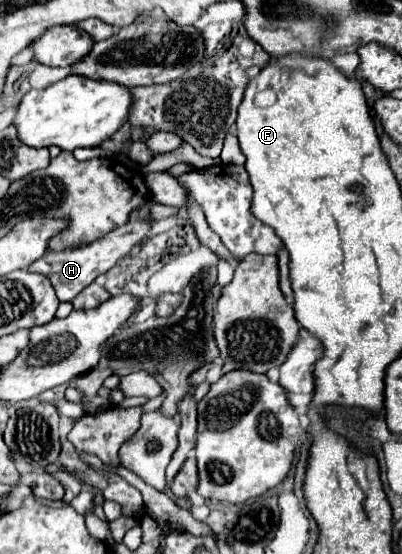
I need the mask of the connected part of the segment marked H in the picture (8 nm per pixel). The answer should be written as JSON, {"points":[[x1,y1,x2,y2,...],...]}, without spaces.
{"points":[[130,220,130,224,124,224,120,228,114,228,112,232,108,232,106,236,98,238,94,244,82,246,82,248,74,248,74,250,60,250,60,252,46,252,40,260,32,262,28,266,28,272,42,272,50,278,58,298,62,302,70,302,78,292,82,292,88,284,94,282,96,276,108,272,114,264,118,264,120,258,124,258,132,246,140,244,146,240,146,232,148,232,150,224,146,220]]}

